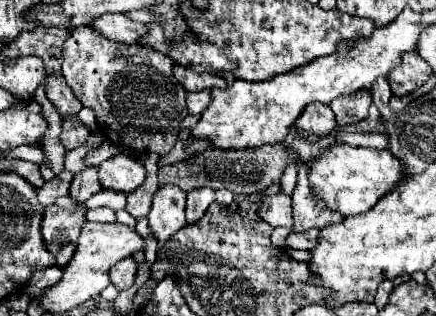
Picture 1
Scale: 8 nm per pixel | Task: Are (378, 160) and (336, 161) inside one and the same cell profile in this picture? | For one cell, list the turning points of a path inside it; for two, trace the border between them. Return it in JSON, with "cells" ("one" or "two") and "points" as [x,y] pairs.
{"cells":"one","points":[[357,160]]}

